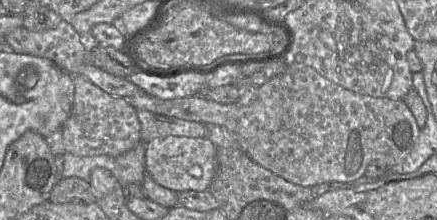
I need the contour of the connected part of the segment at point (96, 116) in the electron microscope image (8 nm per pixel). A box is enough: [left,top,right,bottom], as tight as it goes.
[62,75,141,156]

